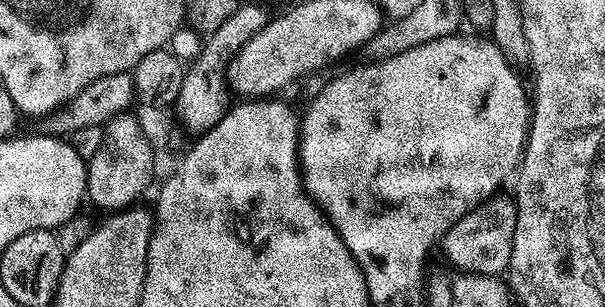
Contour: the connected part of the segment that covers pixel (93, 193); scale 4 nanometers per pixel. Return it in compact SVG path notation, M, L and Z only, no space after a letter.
M125 113L107 124L104 145L88 161L87 200L106 213L133 206L150 185L154 175L155 148L148 142L135 116Z

